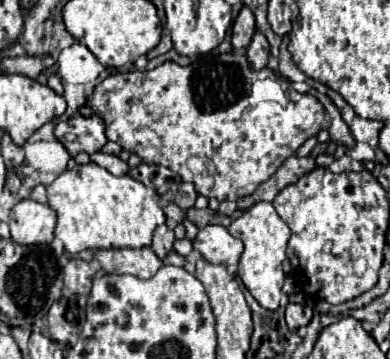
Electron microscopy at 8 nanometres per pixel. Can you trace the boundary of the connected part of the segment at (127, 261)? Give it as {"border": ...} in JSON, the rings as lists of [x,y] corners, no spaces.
{"border":[[[150,247],[96,251],[96,259],[106,273],[128,273],[138,279],[150,279],[164,265]]]}

